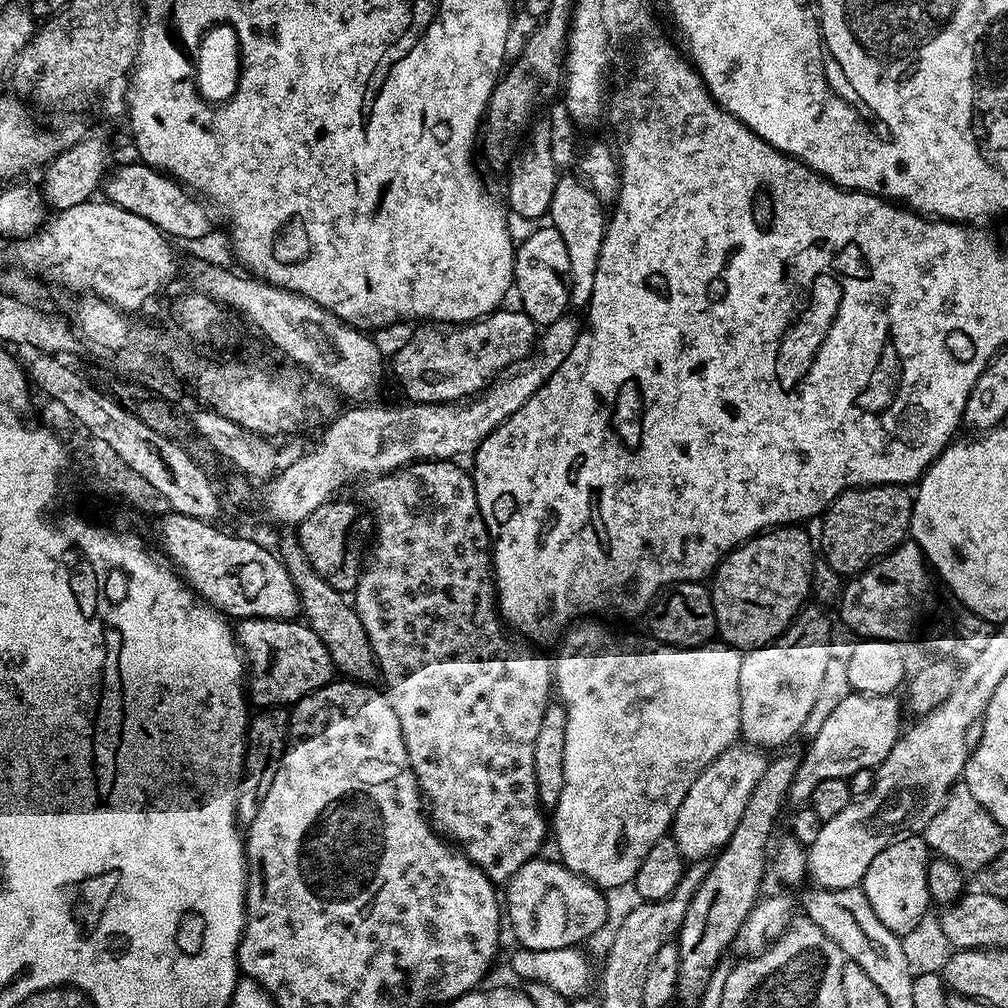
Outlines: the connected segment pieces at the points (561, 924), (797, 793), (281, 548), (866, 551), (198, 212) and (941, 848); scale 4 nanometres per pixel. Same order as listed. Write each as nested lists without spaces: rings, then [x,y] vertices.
[[[533,858],[526,861],[524,865],[517,870],[511,878],[508,879],[506,885],[506,891],[508,891],[508,900],[506,896],[506,920],[512,923],[512,932],[516,935],[516,944],[522,948],[529,948],[530,950],[562,950],[563,948],[575,948],[583,945],[583,940],[588,940],[604,923],[608,920],[608,900],[603,891],[597,888],[596,885],[589,882],[585,876],[579,876],[576,872],[572,872],[566,865],[557,862],[555,859],[552,860],[540,860],[541,858]]]
[[[854,691],[843,699],[827,715],[822,730],[807,741],[808,749],[802,752],[800,766],[788,791],[788,800],[811,801],[814,786],[818,786],[818,782],[826,782],[826,778],[843,780],[863,768],[873,770],[879,768],[886,754],[894,750],[897,740],[902,735],[902,727],[900,728],[902,704],[901,701],[899,704],[896,699],[895,695],[867,696]]]
[[[286,526],[280,531],[282,532],[278,536],[276,553],[288,569],[291,580],[295,584],[305,623],[322,638],[327,652],[332,658],[333,667],[343,677],[353,679],[359,683],[375,683],[379,677],[379,668],[376,665],[372,643],[369,641],[369,633],[365,629],[364,623],[361,622],[355,607],[351,603],[346,604],[344,602],[346,600],[345,595],[334,590],[314,570],[313,564],[306,556],[305,550],[302,549],[300,539],[296,534],[296,528]]]
[[[871,484],[868,488],[847,488],[844,493],[833,502],[833,504],[828,507],[827,512],[824,513],[822,519],[819,521],[820,524],[820,544],[818,540],[818,548],[824,551],[824,556],[822,556],[823,563],[828,564],[837,572],[842,578],[852,578],[857,574],[864,571],[869,564],[873,564],[875,560],[880,559],[880,557],[885,556],[888,552],[894,551],[901,542],[909,539],[910,529],[912,527],[912,498],[913,493],[909,491],[907,487],[898,484]]]
[[[135,163],[122,165],[120,172],[113,171],[103,181],[103,195],[111,203],[121,204],[123,208],[130,210],[130,214],[146,218],[173,241],[202,239],[208,232],[209,209],[179,180],[173,180],[171,176],[157,172],[149,164]]]
[[[958,782],[949,792],[942,810],[930,818],[924,827],[924,841],[937,857],[952,860],[961,870],[979,870],[991,863],[1005,847],[1002,829],[996,824],[996,819],[980,805],[978,798],[970,794],[964,783]]]

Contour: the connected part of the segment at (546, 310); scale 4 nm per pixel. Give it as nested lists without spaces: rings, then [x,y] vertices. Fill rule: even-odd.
[[[536,226],[532,233],[529,234],[528,237],[525,238],[524,241],[519,241],[518,247],[514,252],[514,292],[517,292],[520,295],[520,304],[519,307],[522,311],[530,317],[531,320],[534,321],[538,326],[543,326],[545,324],[549,324],[550,322],[554,322],[558,319],[558,317],[565,315],[569,311],[570,301],[568,298],[568,275],[570,274],[570,254],[566,254],[566,242],[563,241],[562,234],[558,232],[556,228],[551,226],[545,226],[545,228],[540,228],[544,226]]]

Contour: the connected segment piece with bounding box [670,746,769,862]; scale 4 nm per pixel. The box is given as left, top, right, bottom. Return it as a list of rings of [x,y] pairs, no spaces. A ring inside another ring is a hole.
[[[740,747],[728,748],[718,759],[710,762],[702,774],[698,774],[694,786],[690,786],[686,798],[682,798],[682,806],[678,806],[674,814],[670,835],[674,842],[678,842],[678,850],[685,861],[703,861],[723,848],[730,834],[734,834],[738,818],[742,818],[742,810],[746,810],[746,802],[750,802],[758,778],[762,778],[766,770],[769,757],[759,747]]]

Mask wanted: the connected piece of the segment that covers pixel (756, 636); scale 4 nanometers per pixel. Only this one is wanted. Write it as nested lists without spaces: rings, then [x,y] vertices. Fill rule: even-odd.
[[[781,526],[765,530],[760,535],[745,540],[720,561],[710,580],[710,591],[716,615],[716,631],[723,643],[741,650],[773,643],[777,636],[788,629],[801,608],[805,607],[807,600],[804,599],[809,599],[812,587],[814,544],[813,541],[812,544],[808,541],[808,536],[802,529],[800,526]]]

